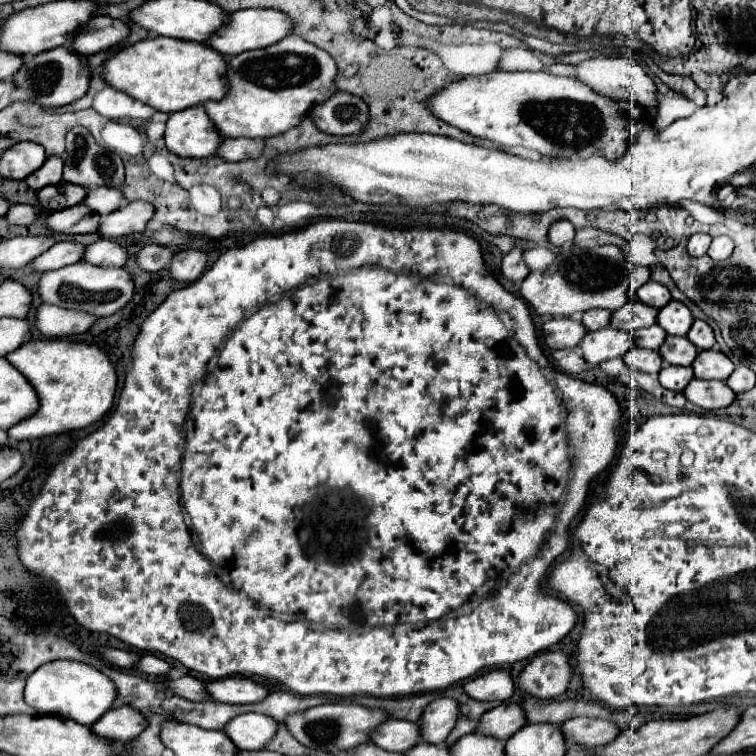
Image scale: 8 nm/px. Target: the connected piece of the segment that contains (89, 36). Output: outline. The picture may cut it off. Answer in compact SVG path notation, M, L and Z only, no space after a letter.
M97 15L89 21L87 29L81 29L73 47L77 53L95 55L99 51L107 51L111 47L121 45L129 37L129 27L121 19L113 19L107 15Z

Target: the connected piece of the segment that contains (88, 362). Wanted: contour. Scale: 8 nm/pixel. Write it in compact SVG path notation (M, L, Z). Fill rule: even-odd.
M39 339L21 345L7 361L19 369L39 395L39 411L13 425L7 433L15 441L31 441L65 431L85 429L99 421L111 407L117 391L117 375L109 357L95 345L71 339Z

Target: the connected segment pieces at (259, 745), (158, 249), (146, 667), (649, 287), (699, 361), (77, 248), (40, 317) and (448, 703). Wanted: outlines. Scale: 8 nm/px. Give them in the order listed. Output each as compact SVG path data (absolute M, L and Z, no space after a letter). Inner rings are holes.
M245 713L237 715L225 727L225 733L233 743L243 751L259 751L277 735L279 723L273 717L265 717L259 713Z
M145 245L139 255L137 255L137 263L141 269L149 271L149 273L155 273L155 271L161 271L169 265L169 261L173 259L175 251L171 247L165 247L165 245Z
M143 655L141 657L141 665L137 665L139 671L147 673L147 675L157 675L157 677L167 677L171 671L171 665L155 655Z
M649 281L637 291L637 299L661 309L663 305L667 305L671 301L671 295L669 295L669 289L665 285L661 285L657 281Z
M715 349L701 351L691 367L697 379L727 379L735 369L733 361L725 353Z
M61 241L61 243L53 245L49 251L45 251L41 257L37 257L33 261L33 269L39 273L53 271L53 269L65 267L69 263L81 261L83 253L85 253L85 245L75 243L75 241Z
M43 303L37 309L37 327L47 337L69 337L85 333L97 321L95 315L85 311L61 309L57 305Z
M439 697L429 703L421 715L421 735L427 743L443 743L459 717L459 703L451 697Z

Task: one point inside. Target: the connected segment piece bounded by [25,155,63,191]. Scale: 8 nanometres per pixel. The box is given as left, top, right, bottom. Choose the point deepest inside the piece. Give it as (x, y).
(50, 173)

